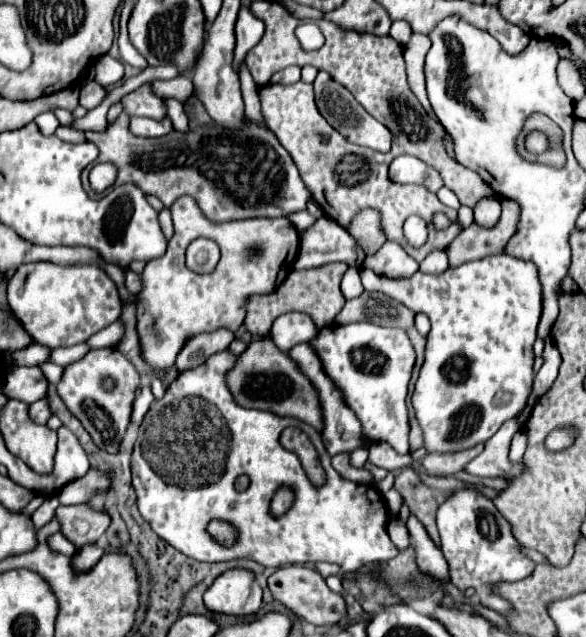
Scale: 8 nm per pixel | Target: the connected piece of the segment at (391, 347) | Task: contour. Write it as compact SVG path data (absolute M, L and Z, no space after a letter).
M356 322L356 324L332 324L318 332L318 336L312 340L312 346L316 354L322 360L322 366L326 374L334 380L334 384L344 392L346 404L356 412L356 416L362 422L364 438L370 442L388 442L398 454L408 454L408 408L406 408L406 396L408 396L408 382L412 376L412 368L416 364L416 352L412 348L412 342L408 340L406 332L400 328L386 328L376 326L368 322Z

